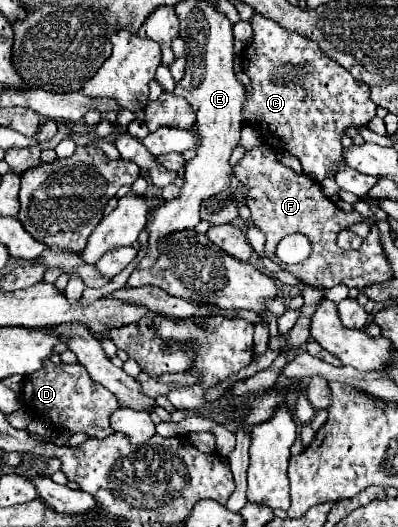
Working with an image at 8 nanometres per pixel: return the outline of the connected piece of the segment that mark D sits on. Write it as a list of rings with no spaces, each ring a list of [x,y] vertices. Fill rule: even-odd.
[[[49,358],[43,368],[29,374],[23,382],[23,404],[35,416],[49,420],[53,428],[65,432],[83,432],[87,438],[107,438],[113,434],[109,416],[119,408],[118,400],[105,387],[96,384],[81,364],[53,364]]]

